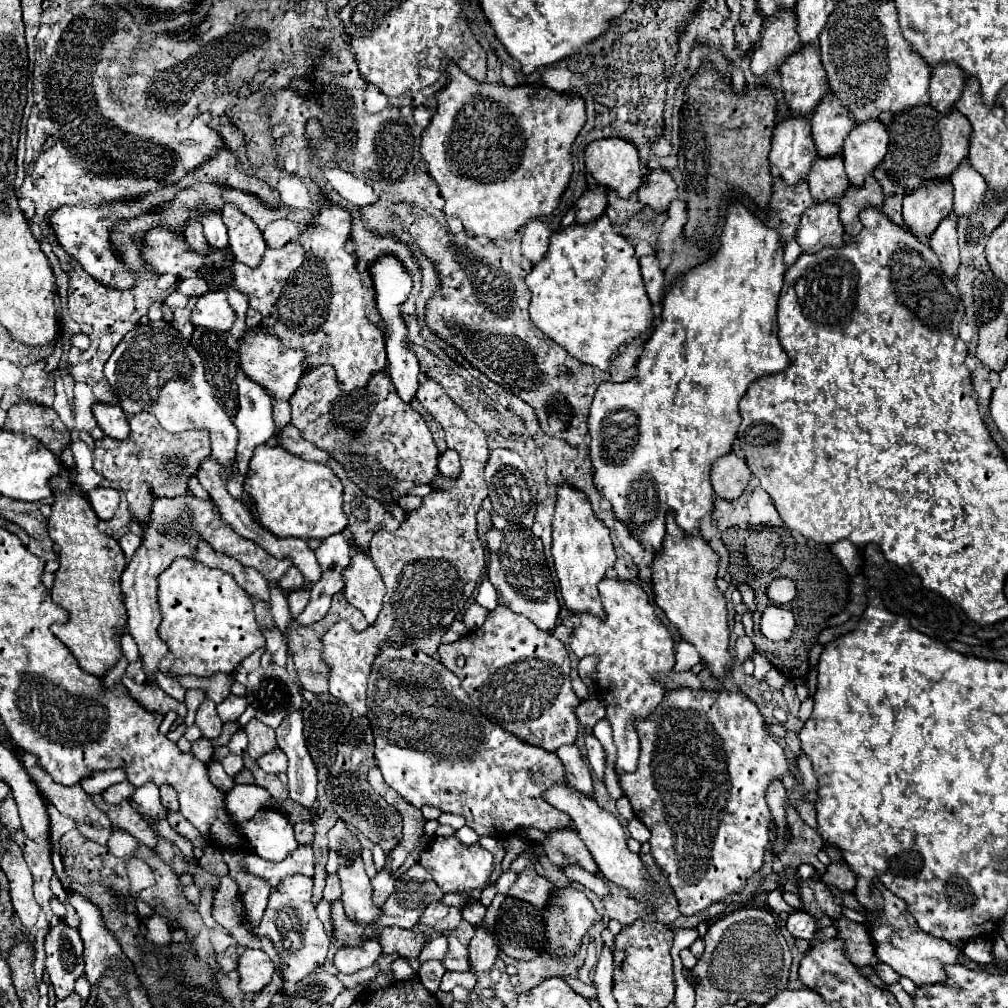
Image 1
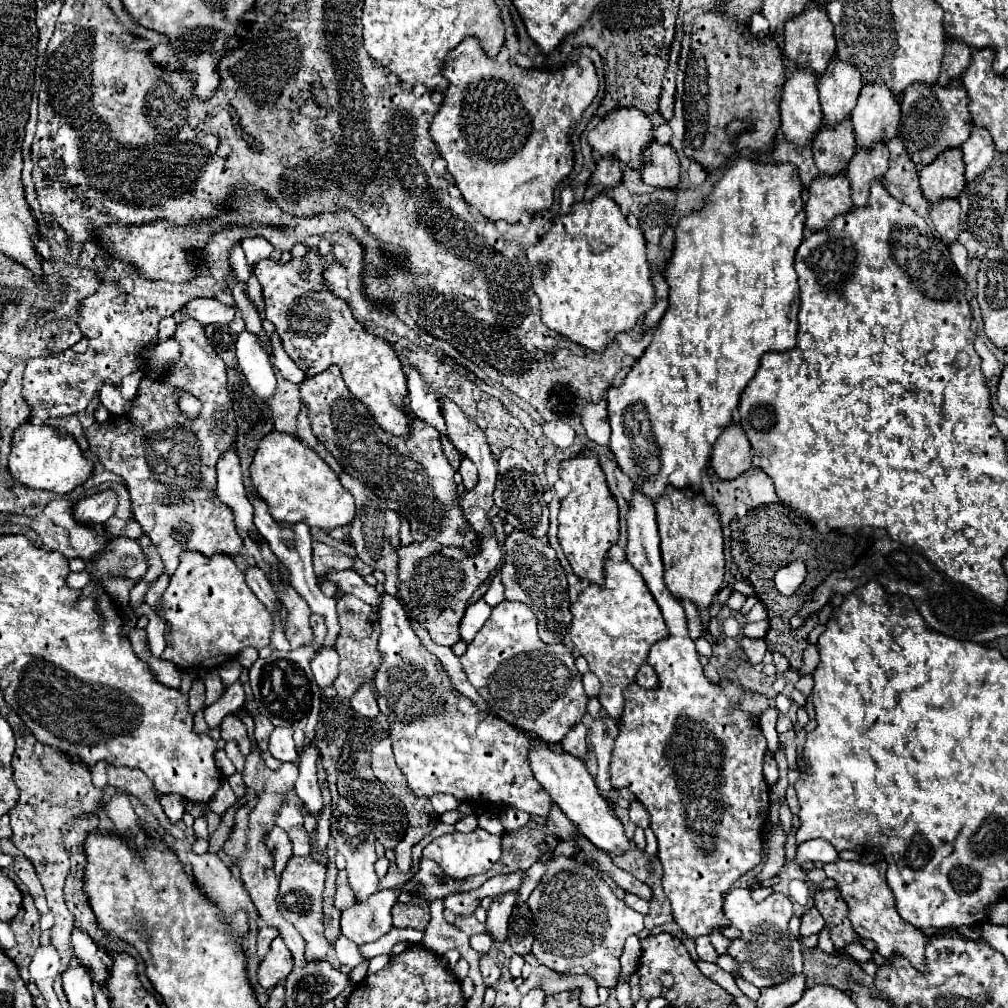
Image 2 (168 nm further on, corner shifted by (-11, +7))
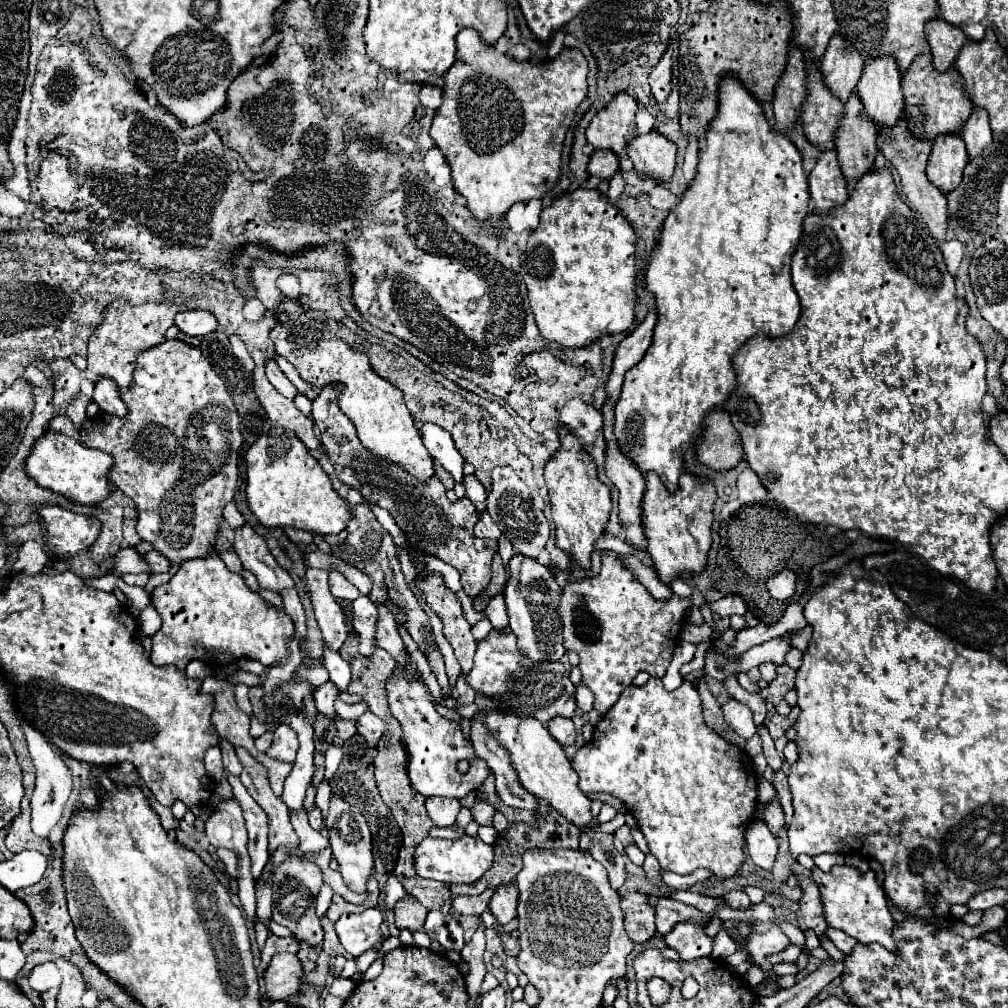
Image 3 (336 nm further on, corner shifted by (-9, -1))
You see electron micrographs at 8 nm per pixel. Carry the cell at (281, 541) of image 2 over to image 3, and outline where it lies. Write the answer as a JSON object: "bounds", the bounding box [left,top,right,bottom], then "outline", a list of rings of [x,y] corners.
{"bounds":[322,647,350,691],"outline":[[[324,647],[324,661],[322,663],[330,673],[330,681],[334,681],[340,691],[346,691],[346,687],[350,683],[350,665],[346,661],[342,661],[342,657],[330,647]]]}

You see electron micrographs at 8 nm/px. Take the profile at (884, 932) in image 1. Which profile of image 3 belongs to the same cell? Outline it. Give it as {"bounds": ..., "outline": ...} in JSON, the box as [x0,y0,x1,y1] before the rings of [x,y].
{"bounds":[812,867,898,953],"outline":[[[818,867],[812,869],[812,879],[818,883],[824,903],[824,915],[830,927],[844,931],[846,935],[858,939],[860,943],[880,943],[892,953],[898,953],[898,941],[894,941],[892,933],[896,921],[888,909],[884,889],[876,881],[876,873],[872,869],[858,871],[854,867],[832,867],[828,873],[820,871]]]}

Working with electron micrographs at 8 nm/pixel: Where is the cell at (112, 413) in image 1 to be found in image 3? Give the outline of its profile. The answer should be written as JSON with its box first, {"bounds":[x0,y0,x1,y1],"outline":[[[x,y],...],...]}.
{"bounds":[94,379,128,417],"outline":[[[100,379],[94,387],[94,403],[98,403],[98,407],[104,413],[114,413],[118,417],[126,417],[128,409],[124,405],[124,401],[120,399],[118,387],[112,379]]]}

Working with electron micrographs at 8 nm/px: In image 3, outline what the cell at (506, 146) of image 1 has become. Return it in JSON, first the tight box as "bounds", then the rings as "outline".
{"bounds":[430,29,588,219],"outline":[[[462,29],[456,37],[456,43],[458,43],[458,51],[456,51],[456,61],[454,65],[446,71],[444,75],[444,95],[442,95],[442,105],[440,109],[436,111],[434,115],[434,123],[430,127],[430,137],[434,139],[436,147],[444,153],[448,165],[452,167],[452,181],[454,181],[454,187],[460,195],[466,197],[466,205],[470,209],[470,213],[476,217],[476,219],[490,219],[490,217],[502,217],[508,213],[508,209],[514,205],[514,203],[528,203],[530,199],[542,199],[552,187],[554,183],[560,179],[560,153],[562,153],[562,143],[564,143],[564,137],[566,137],[566,131],[570,127],[570,123],[574,118],[574,115],[580,107],[580,103],[588,97],[588,83],[586,83],[586,77],[588,77],[588,61],[586,57],[578,51],[578,49],[568,49],[564,47],[564,51],[548,61],[548,63],[542,63],[542,65],[532,65],[532,63],[518,63],[514,59],[508,59],[506,55],[498,53],[494,47],[486,45],[478,33],[474,33],[474,29]]]}

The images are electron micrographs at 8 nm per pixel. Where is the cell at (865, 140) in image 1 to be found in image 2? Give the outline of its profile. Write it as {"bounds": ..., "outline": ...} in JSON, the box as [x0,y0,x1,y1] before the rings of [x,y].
{"bounds":[852,81,900,147],"outline":[[[870,81],[862,87],[852,111],[856,143],[870,147],[876,141],[896,137],[900,123],[900,101],[884,81]]]}

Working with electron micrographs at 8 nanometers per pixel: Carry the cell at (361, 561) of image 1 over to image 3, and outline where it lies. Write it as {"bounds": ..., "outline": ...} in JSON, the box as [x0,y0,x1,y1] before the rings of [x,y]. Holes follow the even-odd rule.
{"bounds":[386,651,490,799],"outline":[[[406,651],[406,661],[412,665],[412,679],[406,677],[404,669],[394,669],[394,673],[386,681],[386,695],[390,703],[390,711],[394,719],[402,725],[402,745],[406,749],[408,761],[406,761],[406,771],[408,779],[414,787],[414,791],[422,793],[424,797],[450,797],[450,799],[462,799],[468,793],[476,791],[490,775],[490,767],[486,761],[478,759],[474,753],[474,745],[466,735],[462,733],[462,727],[452,721],[442,717],[436,711],[436,703],[420,679],[420,671],[416,669],[410,653]],[[466,759],[470,763],[468,773],[458,771],[458,761]]]}

